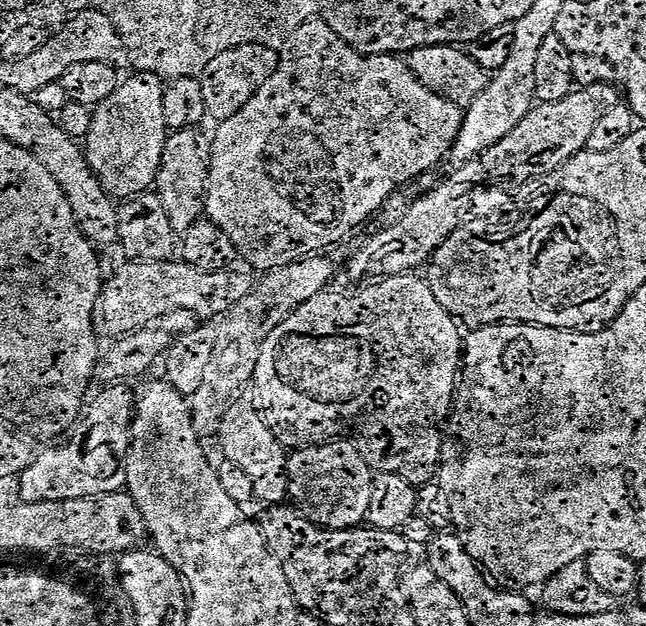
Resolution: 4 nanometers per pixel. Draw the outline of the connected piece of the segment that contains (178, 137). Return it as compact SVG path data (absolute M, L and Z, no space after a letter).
M184 128L181 132L172 132L169 135L165 153L162 156L161 170L157 174L156 180L158 194L164 200L172 223L177 226L194 224L201 219L206 208L208 184L210 185L209 164L212 153L209 151L209 141L207 139L204 141L200 136L192 135L196 134L190 128Z

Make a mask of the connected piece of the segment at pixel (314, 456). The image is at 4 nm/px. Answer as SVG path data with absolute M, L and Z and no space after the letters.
M348 438L335 439L331 443L320 444L315 448L293 451L288 458L291 499L297 500L295 503L303 509L309 520L320 528L329 528L330 531L359 529L369 519L369 512L378 496L378 482L376 486L376 480L372 476L376 477L373 467L361 449Z

